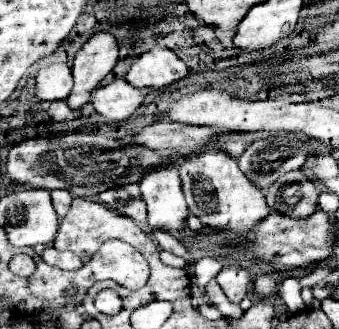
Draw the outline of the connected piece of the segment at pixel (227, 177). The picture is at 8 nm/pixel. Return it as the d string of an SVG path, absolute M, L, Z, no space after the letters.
M214 144L190 158L180 160L178 172L182 178L182 190L188 208L196 218L200 218L204 228L248 234L248 230L252 230L256 222L262 222L264 216L270 214L270 208L264 200L264 192L256 190L256 186L252 186L252 182L244 174L240 174L236 158L218 150Z

